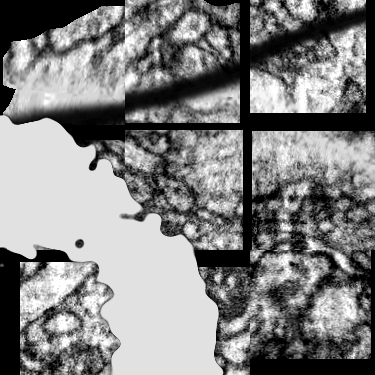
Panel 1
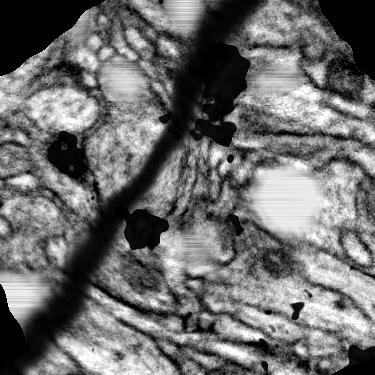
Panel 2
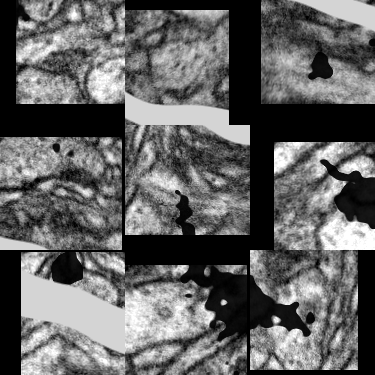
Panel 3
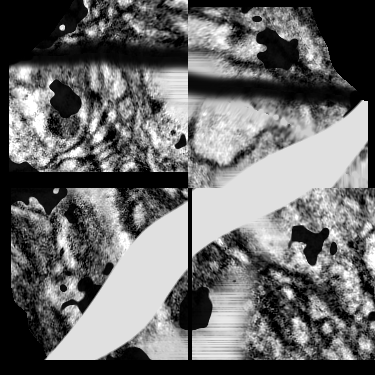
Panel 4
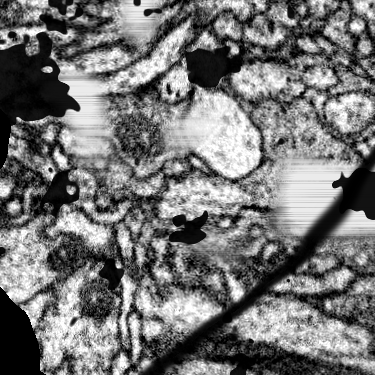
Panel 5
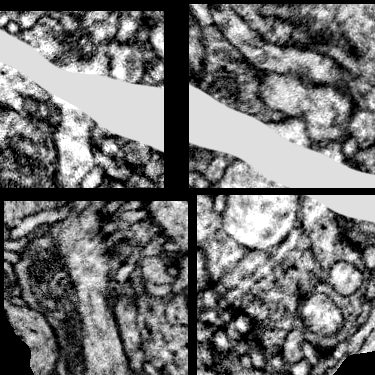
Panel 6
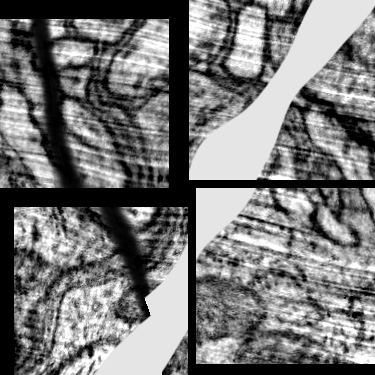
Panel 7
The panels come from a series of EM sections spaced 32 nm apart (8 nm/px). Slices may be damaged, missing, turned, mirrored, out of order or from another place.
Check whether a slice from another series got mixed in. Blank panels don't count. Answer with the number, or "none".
7

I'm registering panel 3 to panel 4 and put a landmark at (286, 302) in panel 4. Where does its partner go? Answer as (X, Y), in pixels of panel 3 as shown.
(63, 198)

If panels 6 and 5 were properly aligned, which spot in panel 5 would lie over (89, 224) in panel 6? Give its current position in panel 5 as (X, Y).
(146, 278)

